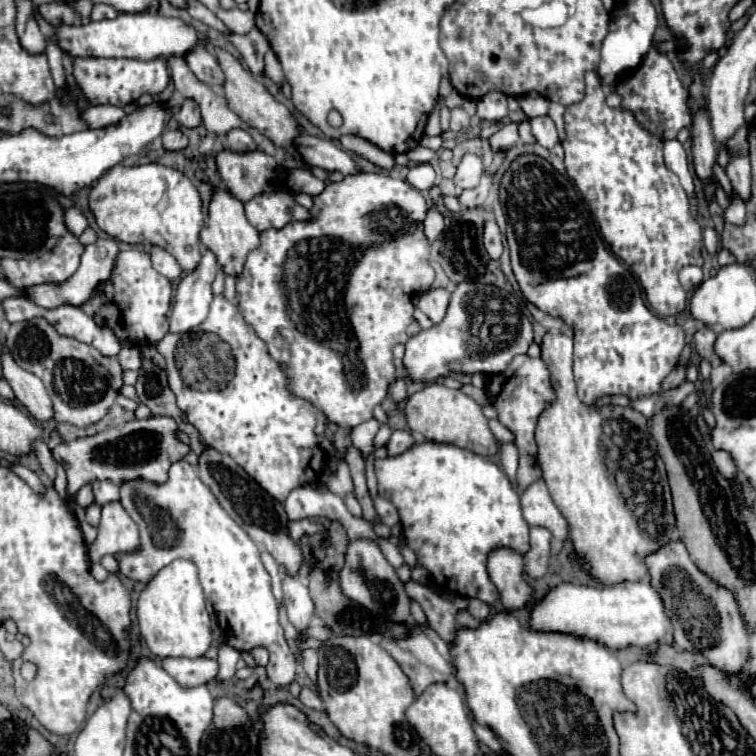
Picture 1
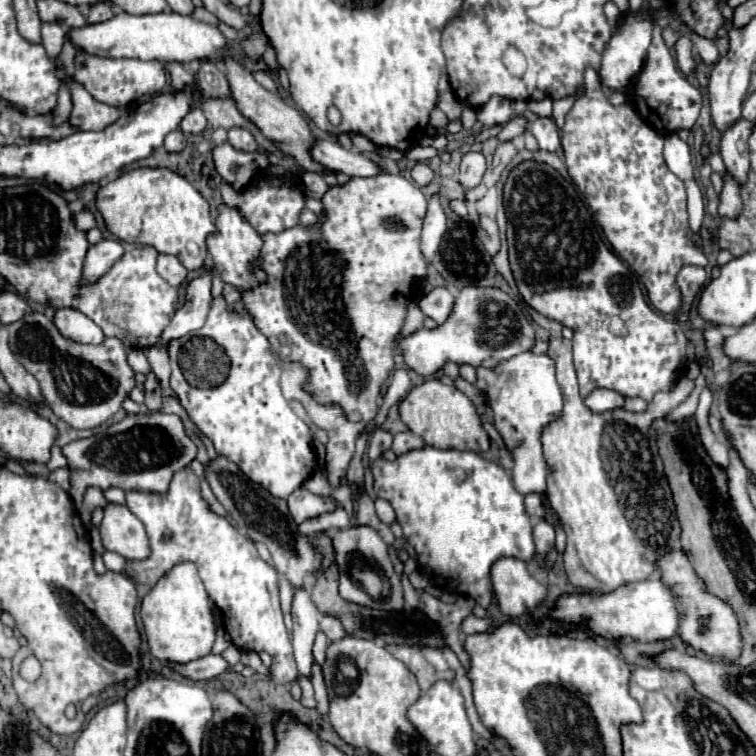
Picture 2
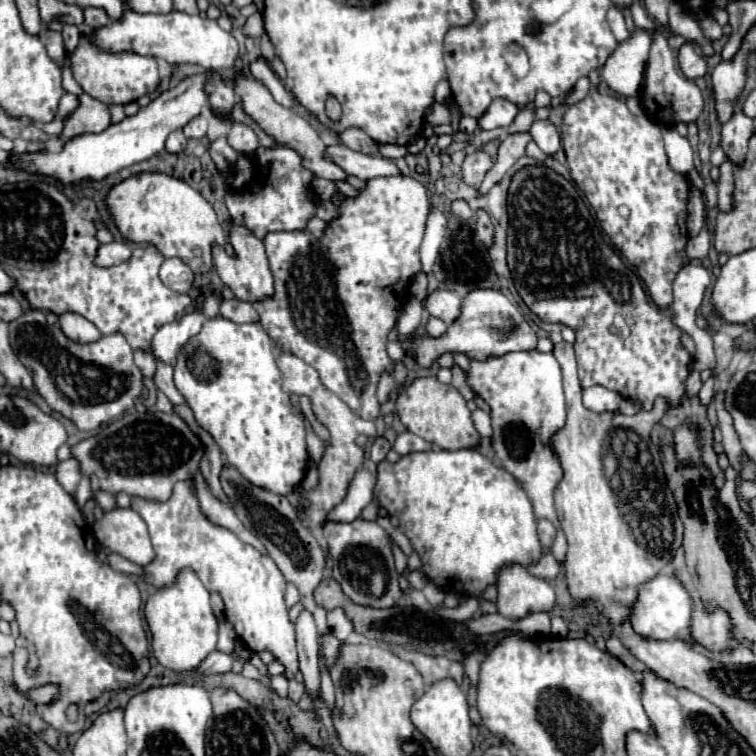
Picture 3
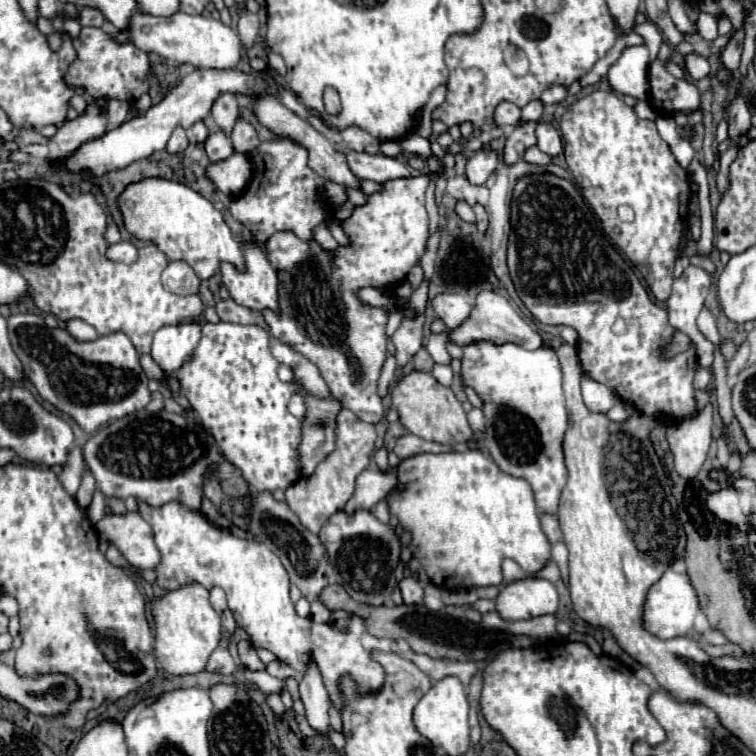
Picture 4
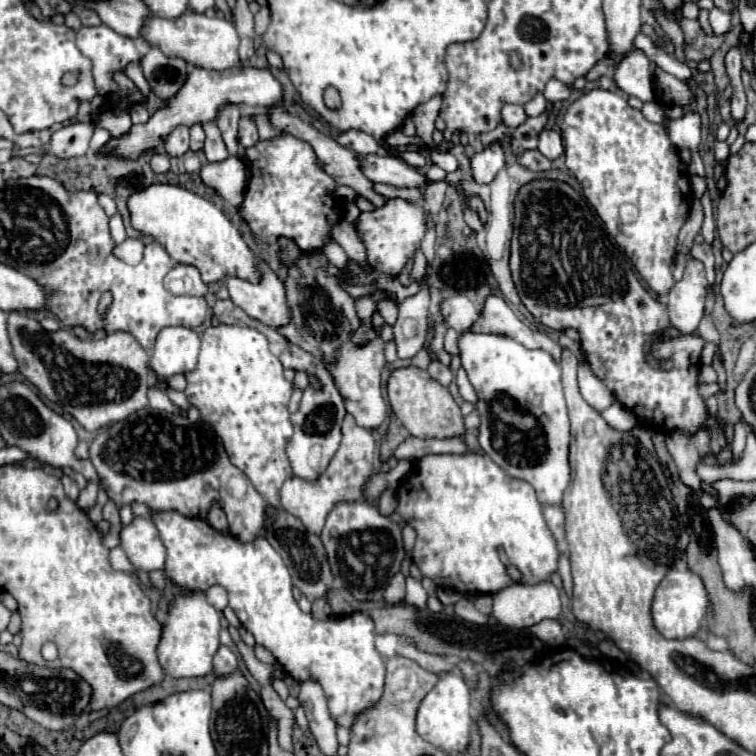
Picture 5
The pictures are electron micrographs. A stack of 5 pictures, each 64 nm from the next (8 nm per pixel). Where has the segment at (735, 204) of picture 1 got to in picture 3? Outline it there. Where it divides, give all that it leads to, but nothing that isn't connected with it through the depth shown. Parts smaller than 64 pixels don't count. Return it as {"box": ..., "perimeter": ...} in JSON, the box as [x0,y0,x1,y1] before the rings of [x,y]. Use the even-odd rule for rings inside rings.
{"box":[718,160,734,212],"perimeter":[[[726,160],[720,166],[720,180],[718,180],[718,210],[730,212],[734,204],[734,176],[732,176],[732,164]]]}

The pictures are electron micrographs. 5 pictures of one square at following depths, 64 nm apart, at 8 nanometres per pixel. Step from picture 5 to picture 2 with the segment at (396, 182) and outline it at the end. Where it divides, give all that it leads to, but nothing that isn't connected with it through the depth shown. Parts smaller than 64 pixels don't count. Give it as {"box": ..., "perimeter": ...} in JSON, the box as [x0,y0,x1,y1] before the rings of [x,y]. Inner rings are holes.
{"box":[312,140,380,176],"perimeter":[[[316,140],[316,148],[312,148],[312,160],[324,164],[332,172],[342,172],[348,176],[376,176],[380,174],[380,166],[358,152],[342,148],[334,140]]]}

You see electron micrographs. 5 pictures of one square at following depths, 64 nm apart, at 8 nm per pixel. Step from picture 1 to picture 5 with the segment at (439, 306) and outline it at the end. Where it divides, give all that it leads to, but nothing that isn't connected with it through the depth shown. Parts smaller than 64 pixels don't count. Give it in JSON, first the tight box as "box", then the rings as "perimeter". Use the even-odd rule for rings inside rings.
{"box":[440,296,480,334],"perimeter":[[[450,296],[450,298],[442,300],[440,312],[444,316],[444,322],[450,328],[454,328],[458,334],[466,332],[480,314],[478,306],[472,300],[468,300],[466,296]]]}

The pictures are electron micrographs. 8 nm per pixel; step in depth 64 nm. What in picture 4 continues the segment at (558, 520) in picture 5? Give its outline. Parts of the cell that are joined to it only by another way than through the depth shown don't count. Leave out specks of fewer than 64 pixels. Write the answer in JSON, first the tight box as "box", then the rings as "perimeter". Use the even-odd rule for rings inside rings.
{"box":[540,514,562,544],"perimeter":[[[542,514],[540,522],[542,522],[544,534],[548,536],[548,542],[550,542],[550,544],[556,544],[558,540],[562,540],[562,532],[560,532],[558,518],[556,518],[556,516],[552,516],[552,514]]]}

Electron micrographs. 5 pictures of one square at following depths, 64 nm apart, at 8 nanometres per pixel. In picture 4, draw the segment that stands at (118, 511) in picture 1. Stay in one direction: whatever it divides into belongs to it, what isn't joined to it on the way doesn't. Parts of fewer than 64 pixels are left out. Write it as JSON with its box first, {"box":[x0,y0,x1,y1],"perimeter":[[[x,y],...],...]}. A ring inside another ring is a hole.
{"box":[94,512,160,568],"perimeter":[[[136,512],[126,514],[106,514],[94,524],[98,536],[114,544],[120,554],[138,568],[156,568],[160,562],[160,552],[152,538],[152,528]]]}

